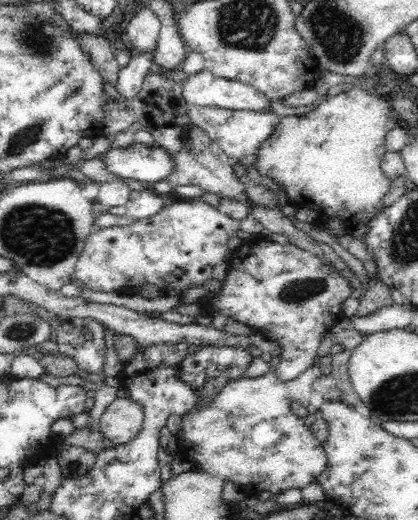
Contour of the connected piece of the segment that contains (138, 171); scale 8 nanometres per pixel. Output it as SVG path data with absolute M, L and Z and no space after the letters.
M137 142L128 143L124 149L110 149L102 159L106 163L108 173L122 177L122 179L134 179L134 181L150 181L150 186L156 181L168 179L173 172L174 164L171 155L156 144L144 145Z

